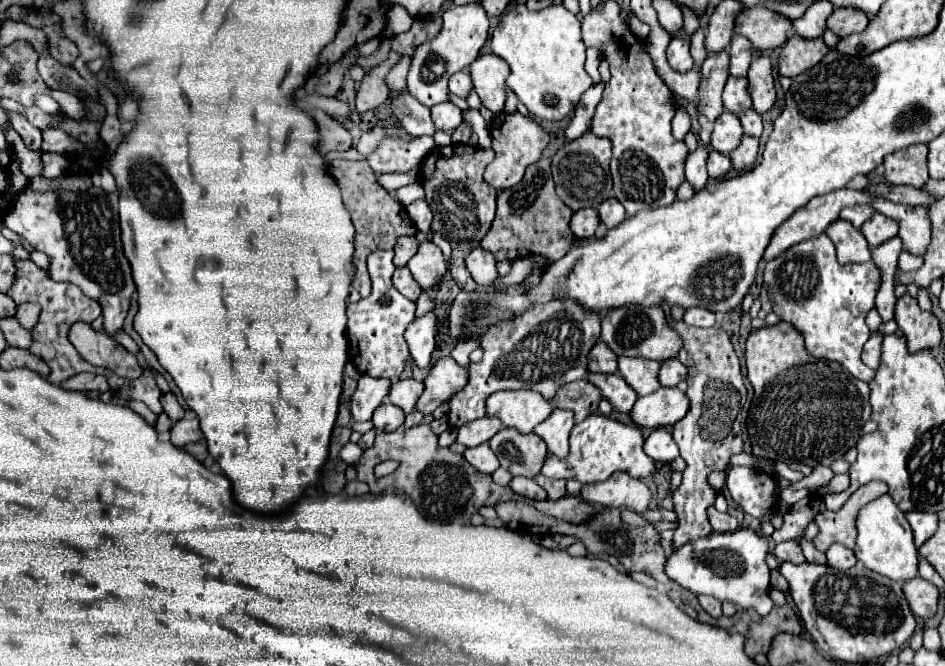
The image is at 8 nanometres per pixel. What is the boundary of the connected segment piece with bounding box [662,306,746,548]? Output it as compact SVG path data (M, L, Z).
M662 306L662 310L666 314L668 326L682 336L684 346L678 358L688 368L686 396L690 400L690 410L674 426L674 440L680 446L680 456L688 464L682 472L684 478L680 488L674 492L674 512L678 514L678 528L674 530L672 548L678 548L690 540L704 538L714 532L706 510L714 504L718 492L708 484L708 474L714 470L726 470L730 456L742 452L738 414L746 386L742 380L738 356L722 326L694 328L684 322L674 322L670 316L670 306Z

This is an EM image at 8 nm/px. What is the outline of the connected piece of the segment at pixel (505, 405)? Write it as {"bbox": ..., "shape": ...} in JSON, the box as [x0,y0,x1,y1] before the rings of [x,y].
{"bbox":[486,390,552,434],"shape":[[[534,390],[494,392],[486,400],[486,416],[496,416],[504,426],[512,426],[522,434],[530,434],[550,412],[552,404]]]}

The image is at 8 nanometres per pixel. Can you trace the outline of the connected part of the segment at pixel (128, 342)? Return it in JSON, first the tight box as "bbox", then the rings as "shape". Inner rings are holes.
{"bbox":[112,330,138,354],"shape":[[[118,330],[112,338],[114,338],[118,344],[122,344],[126,350],[130,350],[132,354],[138,354],[138,346],[136,346],[136,342],[134,342],[124,330]]]}

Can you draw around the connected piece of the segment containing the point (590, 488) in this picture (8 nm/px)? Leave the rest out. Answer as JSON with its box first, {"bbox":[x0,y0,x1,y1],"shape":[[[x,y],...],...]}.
{"bbox":[580,472,652,514],"shape":[[[622,472],[612,474],[606,482],[584,486],[580,496],[588,504],[600,504],[606,508],[630,508],[638,514],[642,514],[648,508],[652,498],[648,486],[642,480],[630,478]]]}

